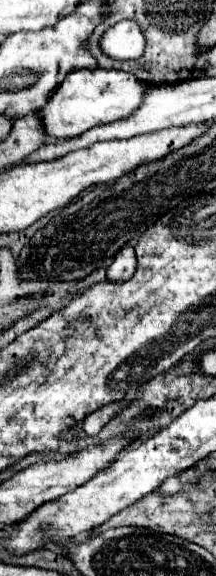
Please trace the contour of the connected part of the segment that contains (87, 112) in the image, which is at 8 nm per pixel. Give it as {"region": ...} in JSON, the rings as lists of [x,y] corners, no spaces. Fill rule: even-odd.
{"region":[[[77,69],[69,71],[63,79],[61,87],[51,95],[49,103],[39,111],[41,119],[45,119],[45,131],[55,139],[77,137],[91,127],[113,123],[129,117],[143,101],[145,83],[135,79],[131,73],[117,69]]]}

